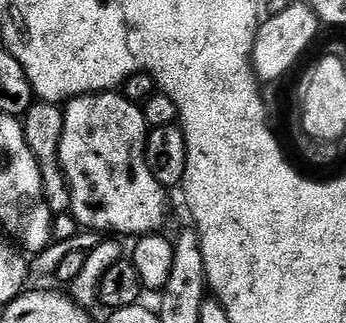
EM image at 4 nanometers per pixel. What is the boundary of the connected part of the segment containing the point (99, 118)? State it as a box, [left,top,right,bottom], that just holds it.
[60,91,167,238]

